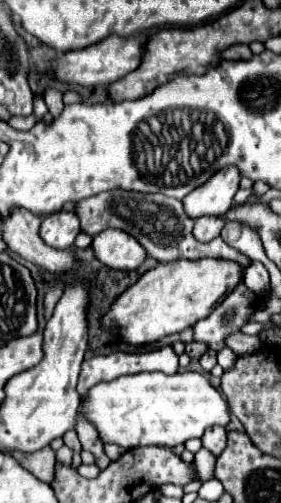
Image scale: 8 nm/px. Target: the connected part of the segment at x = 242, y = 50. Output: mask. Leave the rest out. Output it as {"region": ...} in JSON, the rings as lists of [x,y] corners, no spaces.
{"region":[[[233,45],[223,51],[223,59],[251,59],[253,53],[249,45]]]}

